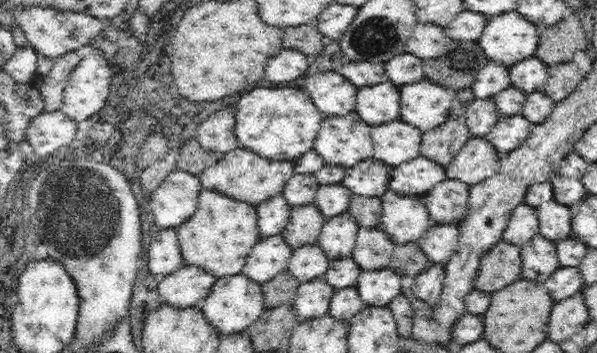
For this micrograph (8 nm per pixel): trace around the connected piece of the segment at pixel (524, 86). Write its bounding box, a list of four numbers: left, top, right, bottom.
[509,59,549,97]

